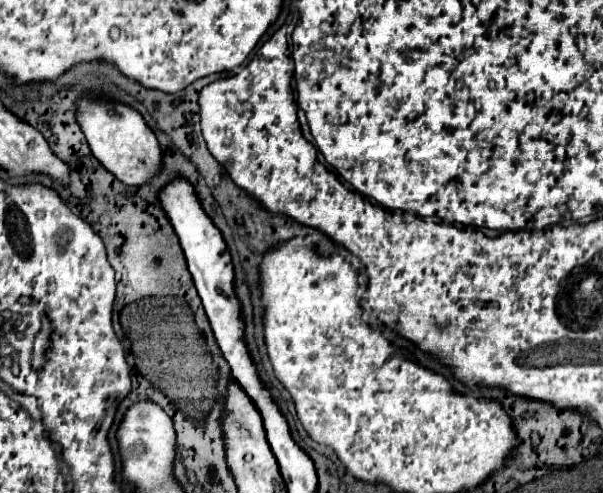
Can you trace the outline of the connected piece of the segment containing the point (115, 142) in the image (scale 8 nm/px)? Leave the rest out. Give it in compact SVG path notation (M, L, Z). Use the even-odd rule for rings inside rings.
M84 97L78 101L78 123L86 135L92 155L124 185L140 187L162 169L162 153L154 133L132 107Z

